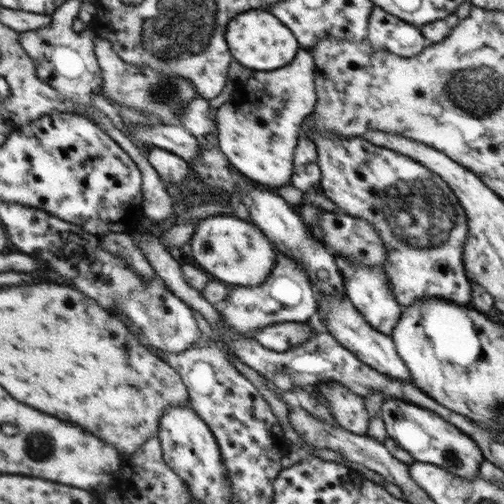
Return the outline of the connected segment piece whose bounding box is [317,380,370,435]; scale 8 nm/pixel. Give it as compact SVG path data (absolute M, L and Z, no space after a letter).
M323 380L317 386L340 427L358 435L367 435L370 417L364 406L364 397L352 392L342 381Z

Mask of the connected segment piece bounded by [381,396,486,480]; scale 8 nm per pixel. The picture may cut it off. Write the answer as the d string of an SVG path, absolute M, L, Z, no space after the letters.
M390 396L382 403L381 413L388 432L387 437L396 440L396 443L410 453L416 461L439 465L466 480L478 479L480 464L486 460L482 450L475 440L452 425L450 421L440 417L439 413Z

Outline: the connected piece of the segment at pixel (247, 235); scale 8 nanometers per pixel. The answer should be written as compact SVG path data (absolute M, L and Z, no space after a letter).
M226 214L204 218L198 222L189 241L191 255L200 268L215 280L236 288L259 287L267 280L274 266L273 242L266 238L260 229L250 222Z

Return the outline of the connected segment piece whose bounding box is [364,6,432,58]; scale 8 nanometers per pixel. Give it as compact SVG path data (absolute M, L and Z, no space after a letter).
M378 6L371 13L370 26L364 41L370 43L376 52L386 50L406 58L420 55L432 45L421 28Z

